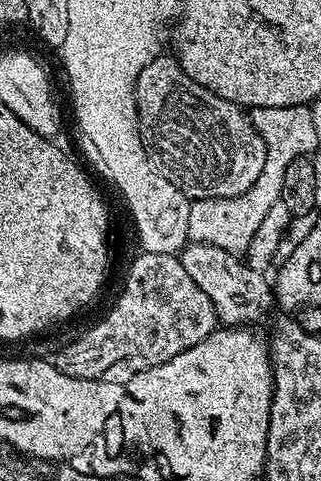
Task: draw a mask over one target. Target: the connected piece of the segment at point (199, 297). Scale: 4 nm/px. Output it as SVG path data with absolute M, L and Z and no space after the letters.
M138 253L138 258L129 266L129 275L125 278L125 287L117 298L117 307L106 316L102 322L97 322L86 334L78 336L74 342L69 342L57 355L51 358L53 365L67 376L76 378L104 379L112 366L134 358L141 362L142 367L158 366L175 356L179 352L187 352L187 348L195 348L195 344L203 341L208 334L218 329L217 313L203 288L187 276L187 268L183 268L177 254L146 254Z

